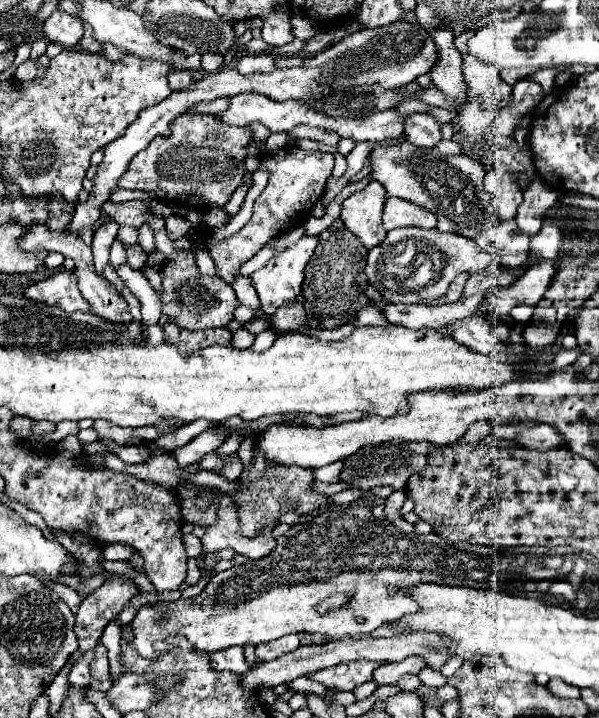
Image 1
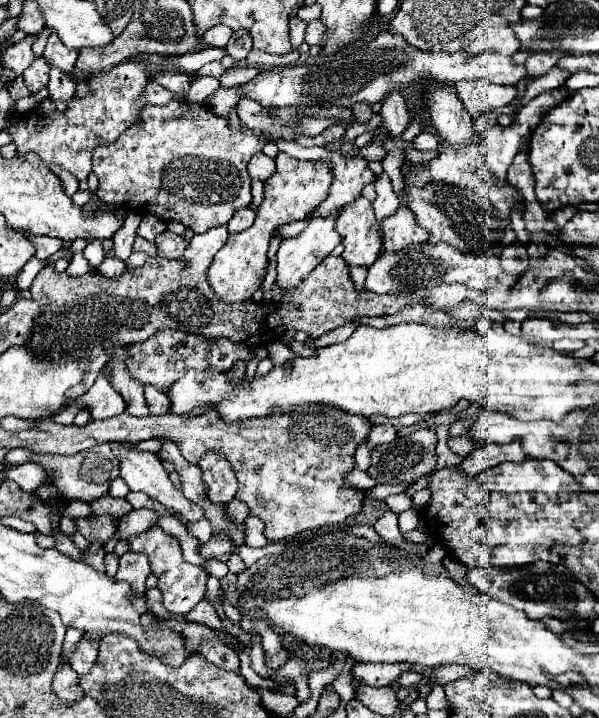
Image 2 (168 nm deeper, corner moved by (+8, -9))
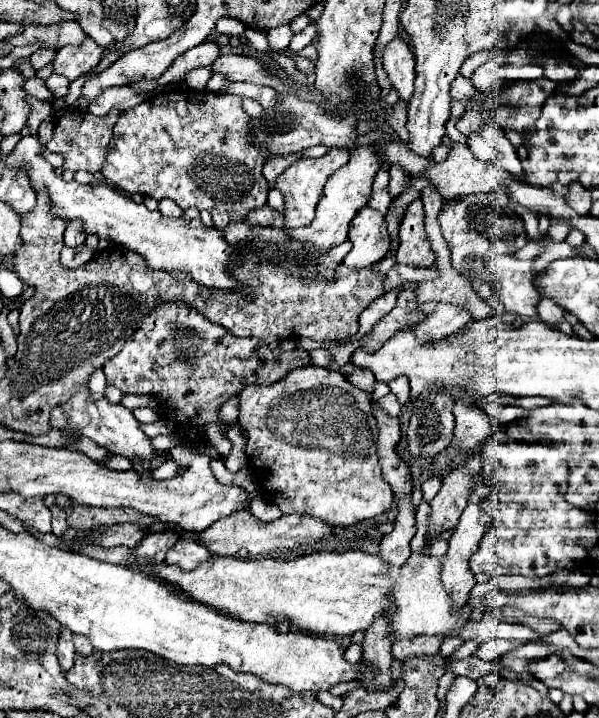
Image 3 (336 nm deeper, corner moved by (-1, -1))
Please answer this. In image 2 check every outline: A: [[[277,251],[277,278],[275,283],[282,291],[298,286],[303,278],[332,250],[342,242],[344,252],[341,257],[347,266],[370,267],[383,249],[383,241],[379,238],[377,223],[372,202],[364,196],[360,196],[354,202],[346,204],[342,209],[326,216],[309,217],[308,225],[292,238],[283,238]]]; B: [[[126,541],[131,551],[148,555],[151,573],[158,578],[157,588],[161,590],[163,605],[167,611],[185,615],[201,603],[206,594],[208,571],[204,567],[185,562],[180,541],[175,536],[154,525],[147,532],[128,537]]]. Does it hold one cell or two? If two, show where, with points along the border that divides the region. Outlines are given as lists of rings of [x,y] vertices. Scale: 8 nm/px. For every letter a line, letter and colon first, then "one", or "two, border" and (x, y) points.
A: two, border (339, 211), (334, 228), (341, 241)
B: one

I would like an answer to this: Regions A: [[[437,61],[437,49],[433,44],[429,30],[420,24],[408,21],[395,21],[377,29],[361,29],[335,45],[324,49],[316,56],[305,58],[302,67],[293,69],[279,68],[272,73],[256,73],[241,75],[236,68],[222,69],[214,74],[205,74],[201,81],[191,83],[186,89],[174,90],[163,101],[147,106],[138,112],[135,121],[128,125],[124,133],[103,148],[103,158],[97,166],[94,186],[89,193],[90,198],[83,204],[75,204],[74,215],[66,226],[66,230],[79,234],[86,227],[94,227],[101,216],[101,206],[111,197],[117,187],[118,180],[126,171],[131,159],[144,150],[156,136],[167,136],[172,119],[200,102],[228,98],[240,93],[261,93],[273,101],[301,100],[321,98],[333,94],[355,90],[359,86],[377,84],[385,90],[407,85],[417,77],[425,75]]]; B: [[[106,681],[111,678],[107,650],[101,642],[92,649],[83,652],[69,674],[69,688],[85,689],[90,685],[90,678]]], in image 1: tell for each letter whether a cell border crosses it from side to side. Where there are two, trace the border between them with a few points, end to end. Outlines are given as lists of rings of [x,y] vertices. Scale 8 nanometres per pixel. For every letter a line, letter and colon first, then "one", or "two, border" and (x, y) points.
A: one
B: two, border (96, 645), (93, 661), (89, 666), (91, 676)

